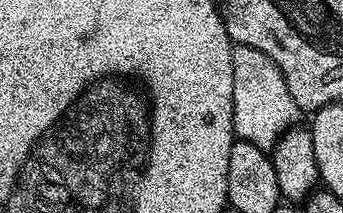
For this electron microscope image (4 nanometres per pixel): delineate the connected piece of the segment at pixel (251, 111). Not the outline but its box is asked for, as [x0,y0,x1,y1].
[232,44,301,150]

